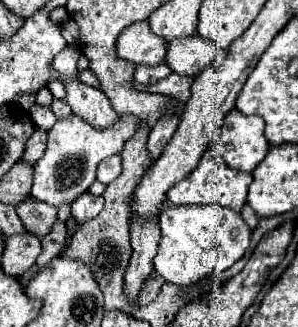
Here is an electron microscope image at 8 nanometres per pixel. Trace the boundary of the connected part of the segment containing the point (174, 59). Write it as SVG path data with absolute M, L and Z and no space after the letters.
M188 36L168 44L166 64L178 74L196 76L202 72L202 68L220 64L224 58L226 50L218 48L212 40L204 40L202 36Z

